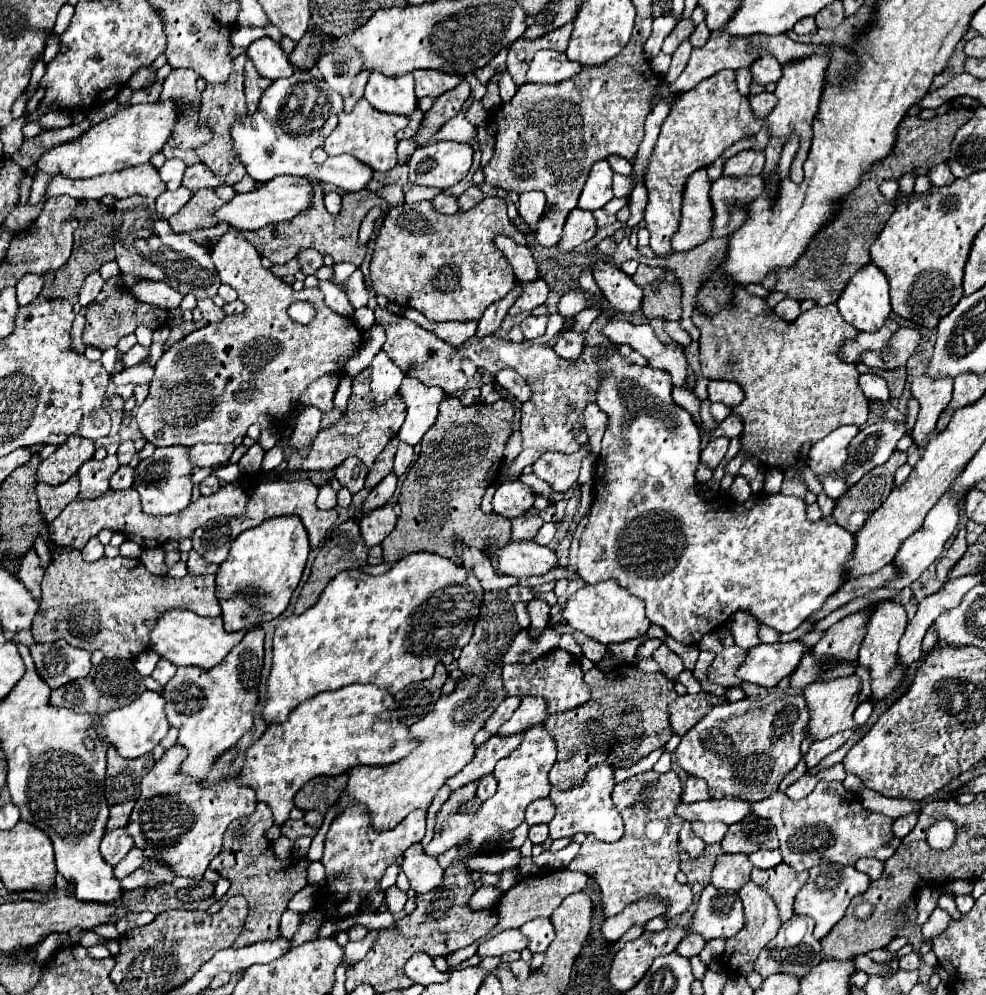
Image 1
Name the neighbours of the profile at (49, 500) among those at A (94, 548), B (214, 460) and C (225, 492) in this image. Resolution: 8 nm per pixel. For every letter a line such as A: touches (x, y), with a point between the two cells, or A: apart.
A: apart
B: apart
C: touches (62, 510)

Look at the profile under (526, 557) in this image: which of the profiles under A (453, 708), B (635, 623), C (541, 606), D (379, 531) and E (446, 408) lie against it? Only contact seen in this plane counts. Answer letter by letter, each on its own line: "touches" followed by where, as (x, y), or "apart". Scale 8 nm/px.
A: apart
B: apart
C: apart
D: apart
E: touches (497, 545)

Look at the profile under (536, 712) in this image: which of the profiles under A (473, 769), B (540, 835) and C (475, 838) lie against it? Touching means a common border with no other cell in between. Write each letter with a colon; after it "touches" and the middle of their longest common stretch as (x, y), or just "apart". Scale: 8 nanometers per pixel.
A: touches (509, 735)
B: apart
C: touches (533, 725)

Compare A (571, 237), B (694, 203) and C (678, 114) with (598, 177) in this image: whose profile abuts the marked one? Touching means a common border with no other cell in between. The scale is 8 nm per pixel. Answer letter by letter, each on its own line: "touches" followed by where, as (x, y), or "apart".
A: touches (584, 209)
B: apart
C: apart

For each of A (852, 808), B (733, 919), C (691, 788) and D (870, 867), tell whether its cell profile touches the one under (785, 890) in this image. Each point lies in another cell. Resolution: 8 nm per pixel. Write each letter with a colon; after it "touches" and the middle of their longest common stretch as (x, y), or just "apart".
A: touches (794, 869)
B: apart
C: apart
D: apart

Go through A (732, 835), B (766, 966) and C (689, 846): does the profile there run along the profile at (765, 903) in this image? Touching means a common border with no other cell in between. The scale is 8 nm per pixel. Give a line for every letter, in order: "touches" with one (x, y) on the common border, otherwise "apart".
A: apart
B: touches (765, 945)
C: apart

